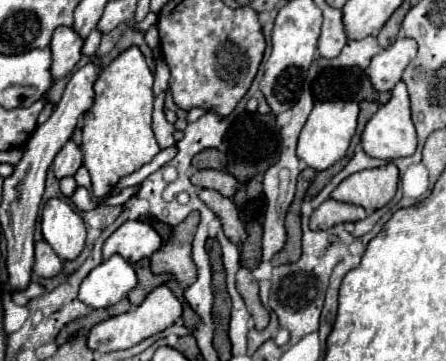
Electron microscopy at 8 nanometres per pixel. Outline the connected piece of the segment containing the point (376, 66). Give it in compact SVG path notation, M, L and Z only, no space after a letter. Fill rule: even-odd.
M408 37L396 39L390 47L374 55L370 67L366 69L374 89L390 91L400 79L406 65L416 57L416 41Z

